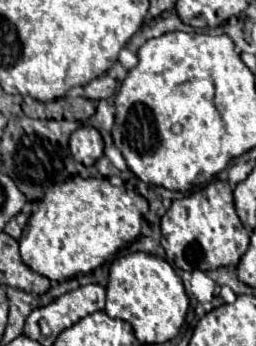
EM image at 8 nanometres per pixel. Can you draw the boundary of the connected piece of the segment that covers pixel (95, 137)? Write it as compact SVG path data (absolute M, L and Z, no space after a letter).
M80 126L70 136L70 156L84 166L92 166L104 150L104 142L100 132L94 126Z

